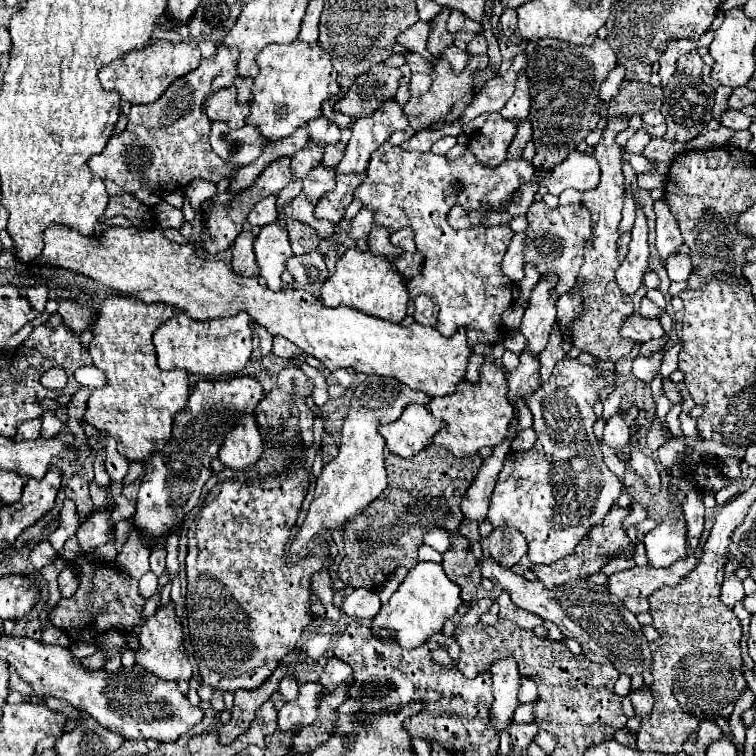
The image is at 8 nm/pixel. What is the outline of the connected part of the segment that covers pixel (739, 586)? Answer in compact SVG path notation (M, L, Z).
M731 573L729 577L723 579L723 587L721 587L721 601L727 605L727 607L733 607L737 601L741 601L745 597L743 593L743 583L741 579Z

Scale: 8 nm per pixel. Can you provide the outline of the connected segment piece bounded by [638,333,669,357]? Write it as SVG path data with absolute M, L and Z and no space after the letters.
M664 333L659 339L651 340L642 344L639 349L638 355L650 357L654 352L658 351L669 341L669 333Z

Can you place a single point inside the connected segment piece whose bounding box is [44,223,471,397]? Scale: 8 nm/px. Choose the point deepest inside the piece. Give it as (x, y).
(144, 264)

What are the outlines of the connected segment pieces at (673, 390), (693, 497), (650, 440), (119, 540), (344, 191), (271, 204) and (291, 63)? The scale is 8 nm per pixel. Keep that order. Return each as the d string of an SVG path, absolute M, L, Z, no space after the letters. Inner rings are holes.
M663 379L663 393L665 393L665 397L667 397L671 403L681 403L681 401L683 401L677 385L675 385L671 379Z
M691 491L685 501L681 503L685 519L687 519L687 529L689 529L689 547L697 549L699 539L703 533L703 515L705 515L705 505L701 501L699 491Z
M653 417L653 423L651 423L651 427L649 427L649 431L647 431L647 449L651 451L651 453L655 453L667 439L671 439L673 435L661 425L661 421L659 421L659 417Z
M125 519L115 525L115 549L117 549L117 553L121 553L121 547L127 541L129 531L131 531L131 523L125 521Z
M337 175L337 187L327 193L315 207L315 217L317 219L327 219L329 223L337 225L349 203L353 201L353 191L363 183L365 175Z
M271 195L271 197L267 197L267 199L263 199L263 201L259 201L255 207L253 207L253 211L249 213L249 217L247 217L247 221L251 223L251 225L257 225L257 227L263 227L263 225L269 225L269 223L275 223L277 221L277 209L275 209L275 197Z
M295 41L291 45L267 45L257 57L257 63L259 75L251 87L251 113L245 123L257 127L267 143L291 137L299 127L321 117L321 103L339 93L337 71L319 43Z

